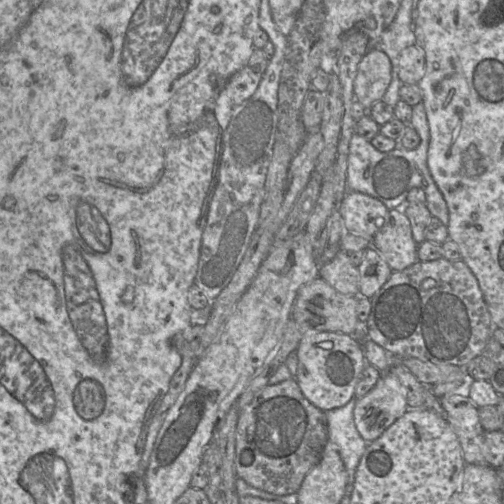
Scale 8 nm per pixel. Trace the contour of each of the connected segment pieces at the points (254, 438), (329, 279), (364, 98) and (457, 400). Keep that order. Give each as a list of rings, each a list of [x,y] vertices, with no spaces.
[[[295,379],[266,385],[240,410],[234,459],[236,477],[275,495],[296,494],[305,476],[320,461],[327,443],[326,414],[303,395]]]
[[[339,250],[335,256],[324,263],[320,263],[319,266],[319,277],[325,280],[329,285],[331,285],[335,290],[350,296],[360,296],[359,295],[359,271],[349,260],[347,252]]]
[[[372,47],[361,59],[354,80],[355,100],[365,108],[381,101],[392,80],[392,64],[379,47]]]
[[[449,393],[439,398],[445,418],[455,432],[466,463],[488,465],[483,455],[484,434],[478,407],[469,396]]]

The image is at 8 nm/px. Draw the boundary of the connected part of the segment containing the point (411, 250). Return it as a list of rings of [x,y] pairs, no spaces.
[[[389,210],[388,222],[372,237],[375,248],[392,271],[403,270],[416,261],[418,244],[412,237],[410,221],[404,213]]]

